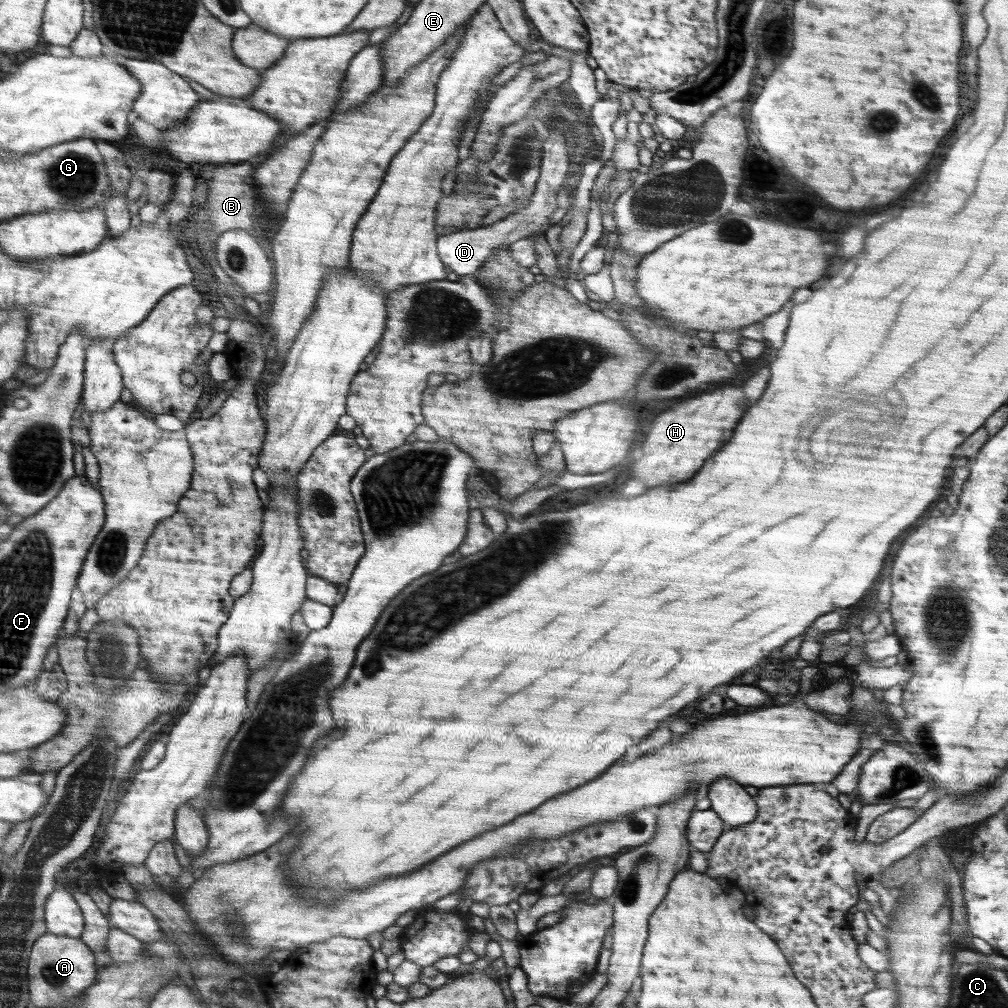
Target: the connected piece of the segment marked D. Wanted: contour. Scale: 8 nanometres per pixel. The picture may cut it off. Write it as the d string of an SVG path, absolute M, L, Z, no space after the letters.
M550 126L548 128L548 139L543 146L543 172L529 203L505 219L500 219L497 223L485 227L478 226L475 229L454 231L452 234L448 233L439 238L440 258L455 274L460 277L474 276L474 273L478 273L490 257L496 255L499 248L509 246L522 237L530 237L535 232L546 231L552 226L549 216L557 208L557 192L567 178L566 174L571 162L566 154L566 139L564 139L562 130Z

